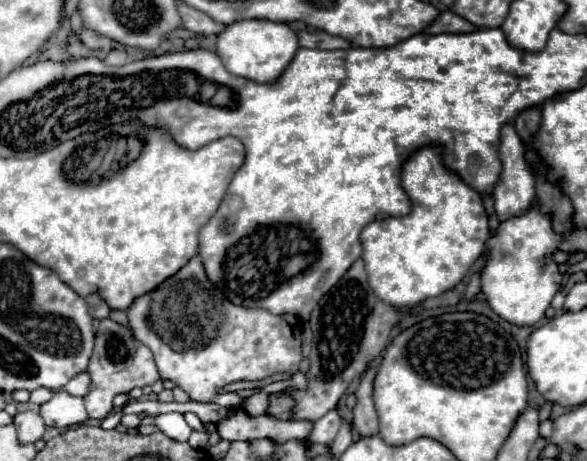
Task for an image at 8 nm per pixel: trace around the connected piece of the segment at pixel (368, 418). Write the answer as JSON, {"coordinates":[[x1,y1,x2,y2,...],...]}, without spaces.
{"coordinates":[[368,368,356,388,356,406,354,406,354,428,360,436,378,434,378,416,372,402,372,382,376,376,376,368]]}

